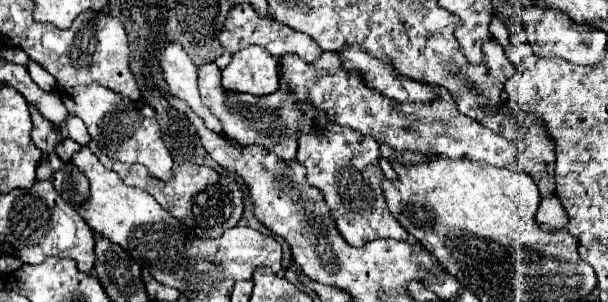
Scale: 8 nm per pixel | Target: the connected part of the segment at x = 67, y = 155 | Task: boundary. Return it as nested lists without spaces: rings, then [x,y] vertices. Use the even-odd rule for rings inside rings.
[[[65,139],[57,145],[55,152],[61,160],[67,162],[71,159],[72,154],[79,150],[82,150],[82,146],[77,142],[71,139]]]

